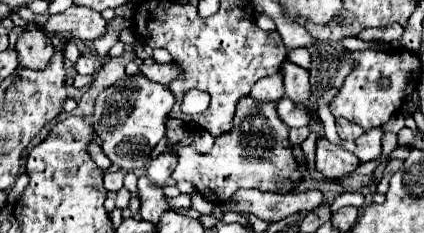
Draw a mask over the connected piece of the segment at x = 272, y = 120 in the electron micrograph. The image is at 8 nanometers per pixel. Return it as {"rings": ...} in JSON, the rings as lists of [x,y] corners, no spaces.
{"rings":[[[250,95],[238,101],[234,127],[216,137],[210,153],[200,155],[192,147],[178,149],[178,167],[172,173],[174,181],[188,181],[196,191],[212,201],[228,203],[238,189],[258,189],[276,193],[276,177],[292,177],[296,181],[296,159],[288,143],[288,127],[276,113],[276,103],[260,103]]]}

